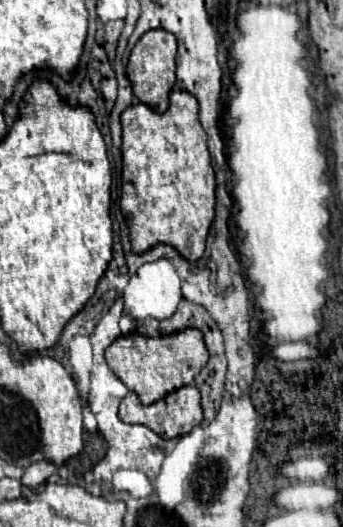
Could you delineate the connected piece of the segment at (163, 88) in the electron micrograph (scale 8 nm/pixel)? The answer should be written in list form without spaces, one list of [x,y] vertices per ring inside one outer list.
[[[150,30],[136,42],[128,60],[126,72],[132,82],[134,96],[138,96],[140,102],[148,104],[156,112],[166,112],[170,106],[168,94],[176,84],[176,48],[178,48],[178,42],[174,34],[166,30]]]

